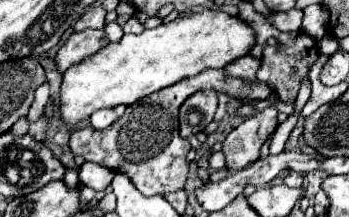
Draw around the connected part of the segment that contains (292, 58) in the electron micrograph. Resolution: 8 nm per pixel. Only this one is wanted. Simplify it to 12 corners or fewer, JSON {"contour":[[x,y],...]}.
{"contour":[[299,31],[265,47],[257,79],[295,101],[301,79],[319,55]]}

